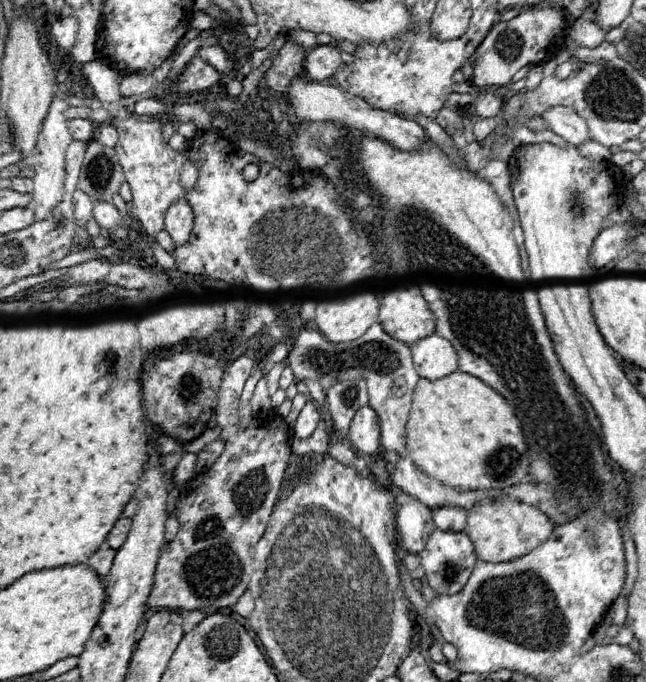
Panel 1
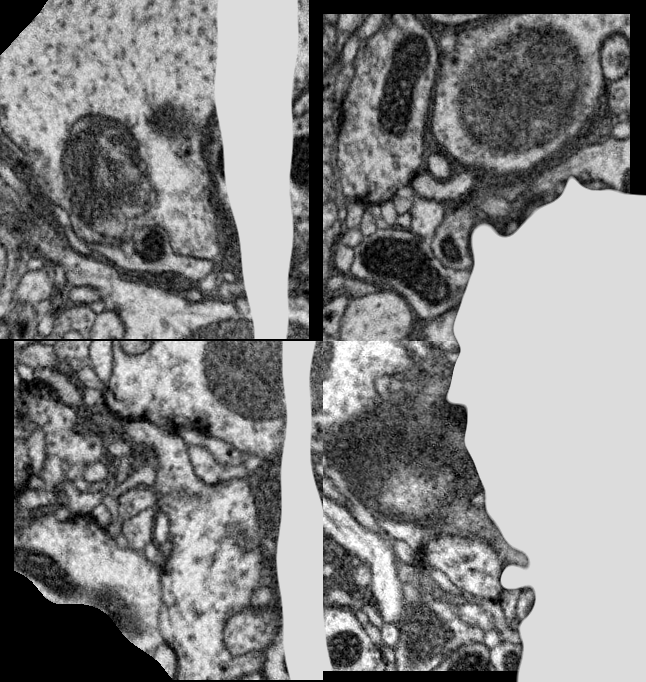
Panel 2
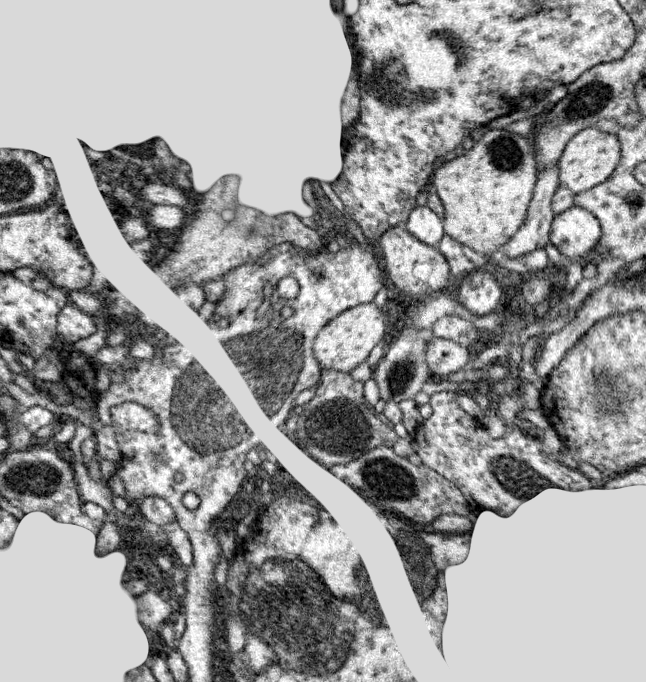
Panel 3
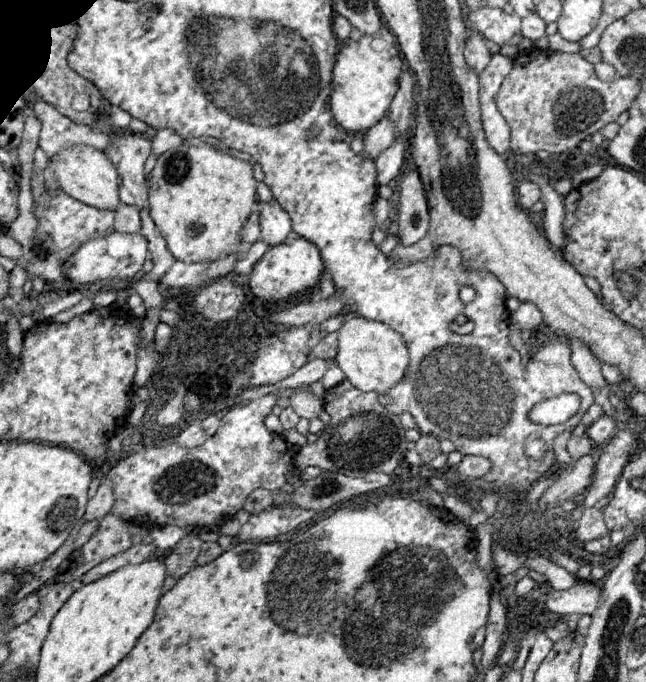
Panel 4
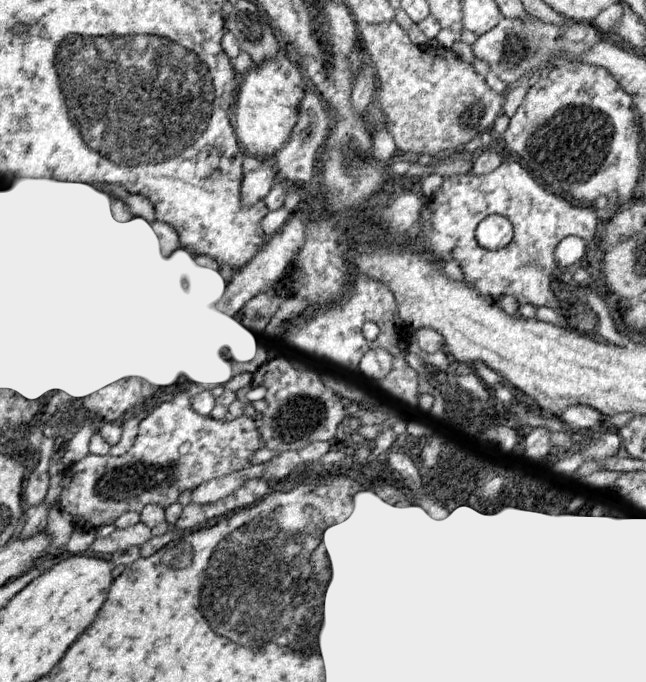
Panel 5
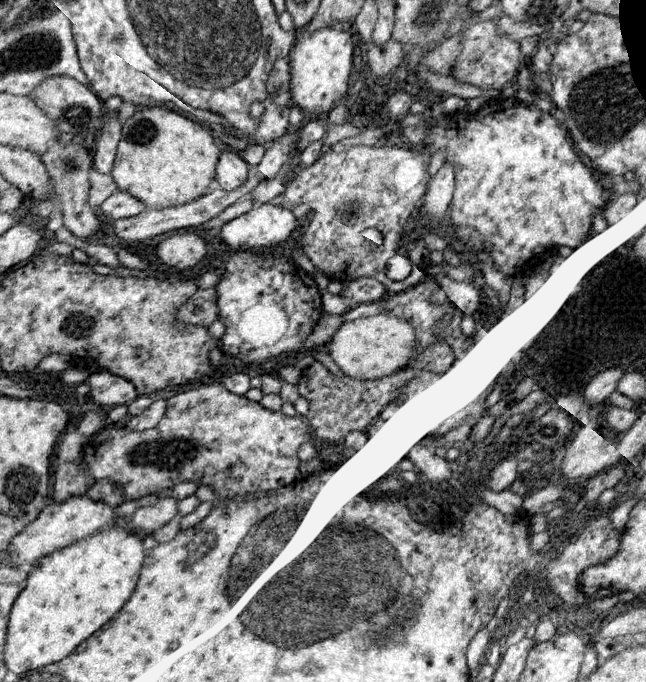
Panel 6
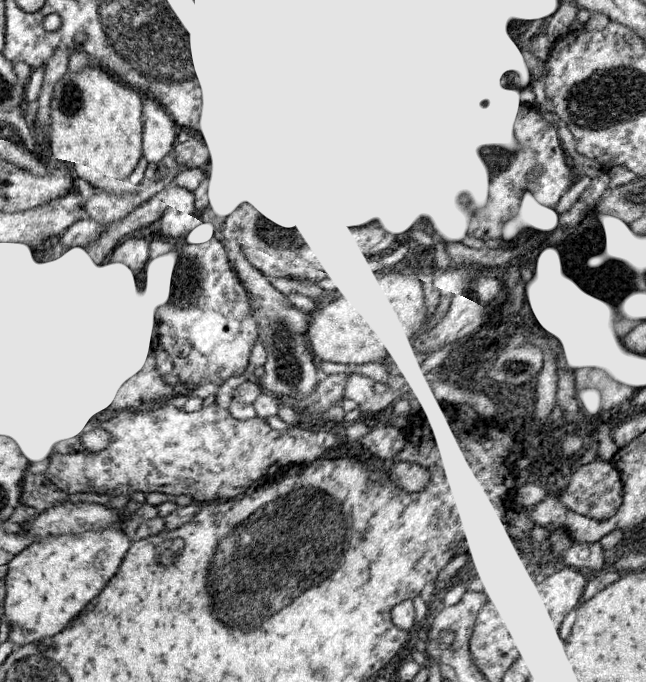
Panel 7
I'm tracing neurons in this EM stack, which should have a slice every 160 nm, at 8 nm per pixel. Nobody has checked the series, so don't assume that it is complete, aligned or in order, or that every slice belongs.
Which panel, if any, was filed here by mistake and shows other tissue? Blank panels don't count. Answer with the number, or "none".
none

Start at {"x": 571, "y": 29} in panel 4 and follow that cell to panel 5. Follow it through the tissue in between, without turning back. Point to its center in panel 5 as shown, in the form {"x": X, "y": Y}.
{"x": 481, "y": 14}

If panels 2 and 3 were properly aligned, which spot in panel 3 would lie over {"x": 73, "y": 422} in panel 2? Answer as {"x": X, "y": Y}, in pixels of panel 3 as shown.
{"x": 75, "y": 498}

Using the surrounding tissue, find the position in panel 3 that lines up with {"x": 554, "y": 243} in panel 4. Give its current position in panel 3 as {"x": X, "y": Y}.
{"x": 161, "y": 244}

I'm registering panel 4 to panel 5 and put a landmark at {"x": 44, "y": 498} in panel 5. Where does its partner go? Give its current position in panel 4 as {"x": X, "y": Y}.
{"x": 115, "y": 490}

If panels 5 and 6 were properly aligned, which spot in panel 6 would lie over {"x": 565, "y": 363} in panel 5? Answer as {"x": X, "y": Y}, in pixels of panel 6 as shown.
{"x": 611, "y": 336}

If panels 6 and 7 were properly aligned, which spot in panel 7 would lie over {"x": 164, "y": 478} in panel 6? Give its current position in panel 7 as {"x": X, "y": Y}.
{"x": 130, "y": 490}

